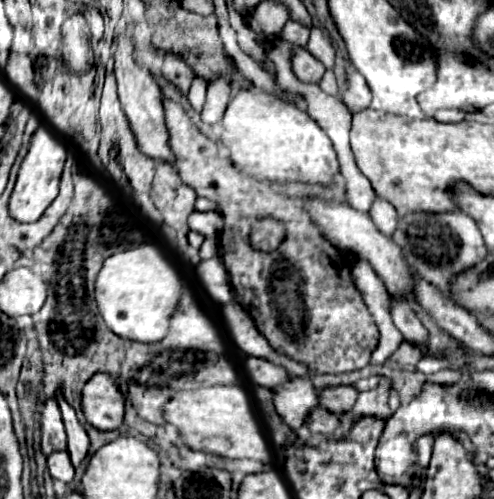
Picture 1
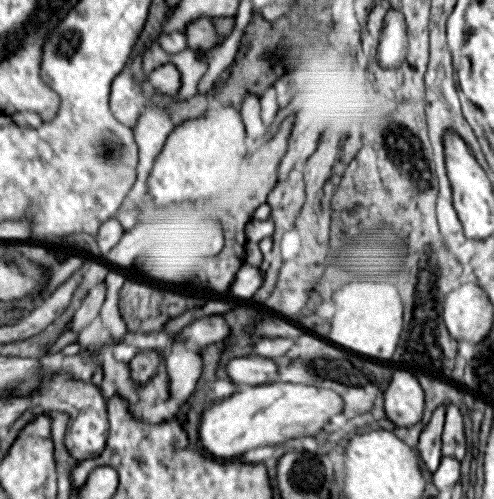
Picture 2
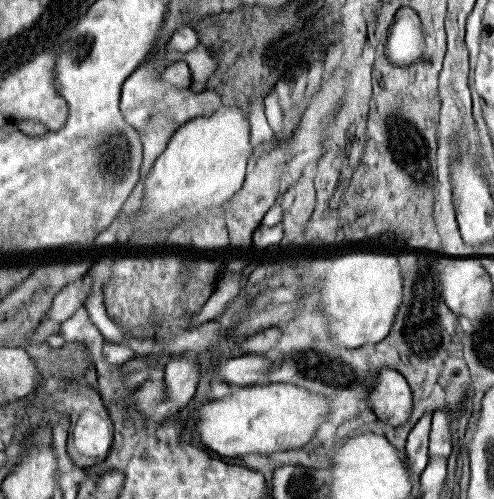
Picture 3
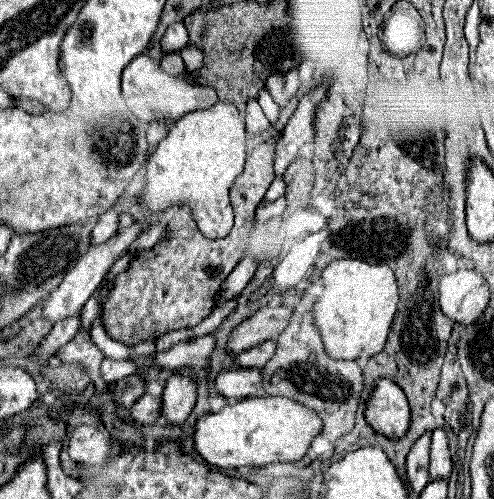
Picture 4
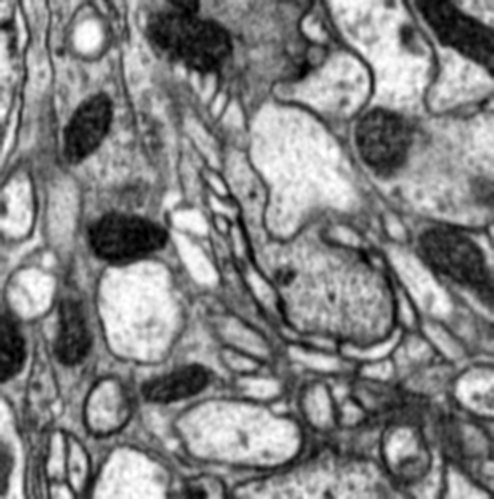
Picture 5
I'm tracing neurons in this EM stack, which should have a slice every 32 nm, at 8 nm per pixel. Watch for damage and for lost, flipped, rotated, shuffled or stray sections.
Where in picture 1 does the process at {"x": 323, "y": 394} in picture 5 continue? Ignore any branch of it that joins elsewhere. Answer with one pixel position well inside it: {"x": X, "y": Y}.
{"x": 294, "y": 399}

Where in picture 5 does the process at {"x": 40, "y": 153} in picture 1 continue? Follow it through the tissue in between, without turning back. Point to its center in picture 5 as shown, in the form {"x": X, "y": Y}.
{"x": 12, "y": 214}

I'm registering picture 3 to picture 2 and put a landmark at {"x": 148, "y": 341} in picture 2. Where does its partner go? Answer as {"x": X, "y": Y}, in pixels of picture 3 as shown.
{"x": 142, "y": 347}

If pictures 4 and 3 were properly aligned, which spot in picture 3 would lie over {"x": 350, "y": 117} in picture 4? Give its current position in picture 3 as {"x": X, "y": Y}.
{"x": 352, "y": 131}

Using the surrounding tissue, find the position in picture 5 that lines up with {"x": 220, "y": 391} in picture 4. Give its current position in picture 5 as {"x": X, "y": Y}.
{"x": 273, "y": 395}

